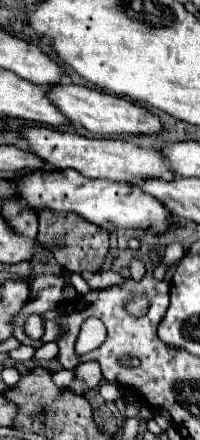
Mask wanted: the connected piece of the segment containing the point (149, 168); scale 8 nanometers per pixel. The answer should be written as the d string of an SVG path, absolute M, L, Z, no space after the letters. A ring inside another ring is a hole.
M24 128L22 136L32 144L34 154L38 154L46 164L56 170L78 170L86 178L104 178L116 182L140 182L148 178L172 180L176 174L166 166L164 156L154 148L140 148L128 140L112 140L112 138L84 138L74 132L60 132L52 128Z

